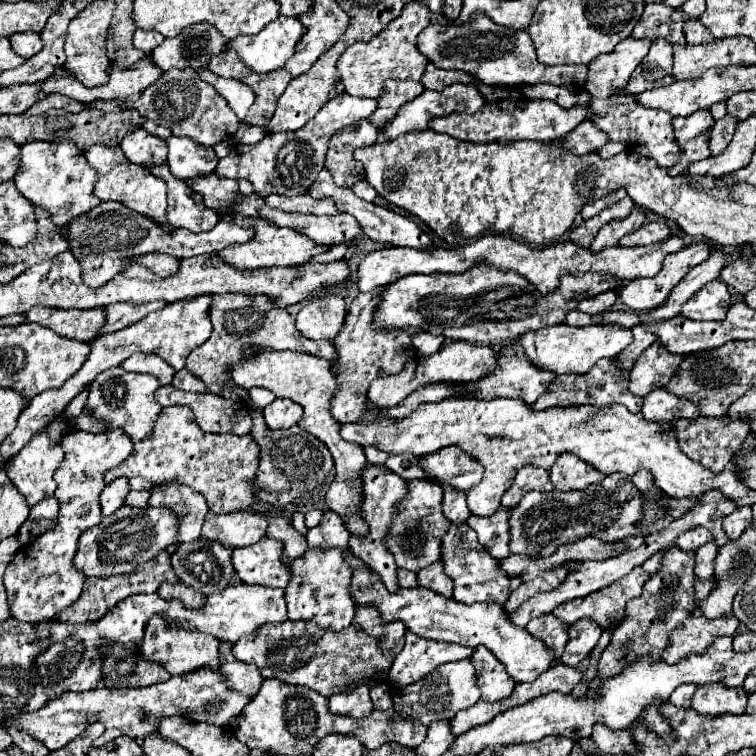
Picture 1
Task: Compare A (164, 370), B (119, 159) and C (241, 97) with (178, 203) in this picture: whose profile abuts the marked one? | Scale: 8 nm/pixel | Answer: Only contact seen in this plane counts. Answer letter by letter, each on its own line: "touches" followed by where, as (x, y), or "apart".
A: apart
B: touches (167, 195)
C: apart

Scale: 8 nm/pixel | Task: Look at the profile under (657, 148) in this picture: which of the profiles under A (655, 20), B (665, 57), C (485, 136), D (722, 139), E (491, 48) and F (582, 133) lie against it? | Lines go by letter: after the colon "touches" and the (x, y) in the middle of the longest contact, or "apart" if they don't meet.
A: touches (642, 38)
B: touches (634, 71)
C: touches (588, 111)
D: apart
E: touches (586, 76)
F: touches (599, 128)

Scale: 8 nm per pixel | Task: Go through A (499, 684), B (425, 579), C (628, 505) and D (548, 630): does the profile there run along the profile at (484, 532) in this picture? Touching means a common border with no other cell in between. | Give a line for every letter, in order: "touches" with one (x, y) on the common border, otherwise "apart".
A: apart
B: apart
C: touches (509, 531)
D: apart

